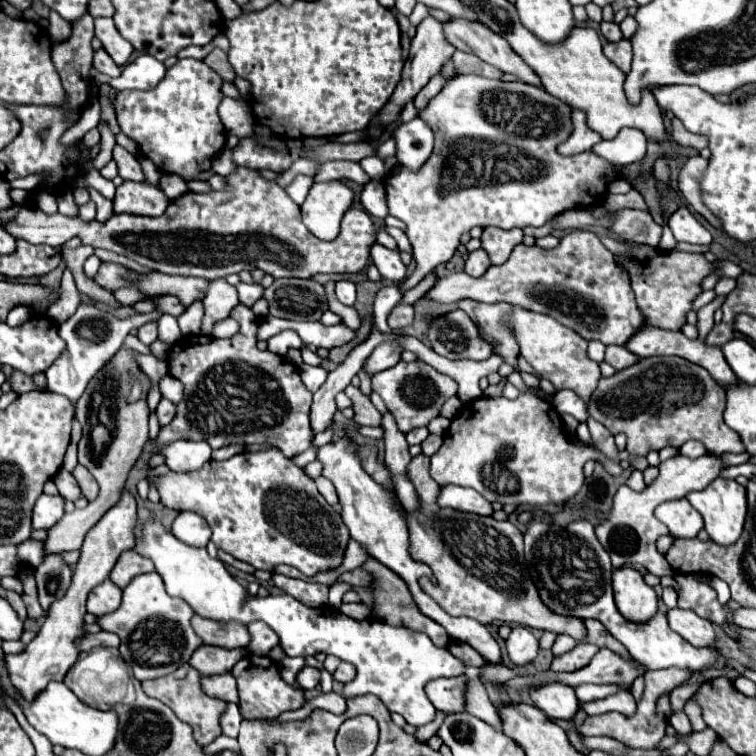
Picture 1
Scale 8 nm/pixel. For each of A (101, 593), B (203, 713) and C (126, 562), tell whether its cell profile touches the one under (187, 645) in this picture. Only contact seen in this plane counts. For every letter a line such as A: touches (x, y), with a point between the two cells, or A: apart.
A: touches (116, 608)
B: touches (158, 677)
C: touches (136, 576)

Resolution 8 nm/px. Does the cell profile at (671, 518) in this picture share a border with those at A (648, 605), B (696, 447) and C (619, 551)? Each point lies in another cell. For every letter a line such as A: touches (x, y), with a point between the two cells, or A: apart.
A: apart
B: apart
C: touches (659, 505)

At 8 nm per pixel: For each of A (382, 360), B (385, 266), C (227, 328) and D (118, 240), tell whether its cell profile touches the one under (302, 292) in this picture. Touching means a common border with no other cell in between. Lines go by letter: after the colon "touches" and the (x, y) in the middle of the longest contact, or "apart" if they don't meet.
A: apart
B: apart
C: apart
D: touches (294, 277)

